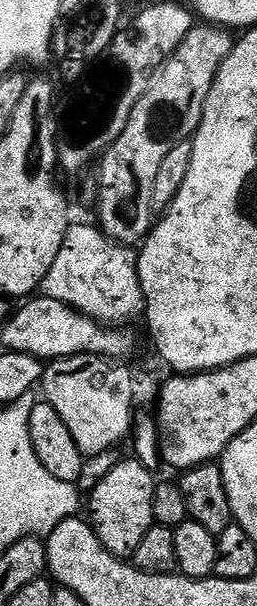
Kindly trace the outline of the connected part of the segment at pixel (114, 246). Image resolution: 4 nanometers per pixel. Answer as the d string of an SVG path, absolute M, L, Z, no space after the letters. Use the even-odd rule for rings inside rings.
M72 222L64 234L63 246L52 262L47 276L39 284L44 299L62 301L98 323L122 326L144 308L142 285L138 275L138 252L105 236L94 224Z

